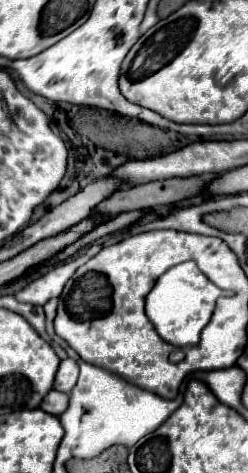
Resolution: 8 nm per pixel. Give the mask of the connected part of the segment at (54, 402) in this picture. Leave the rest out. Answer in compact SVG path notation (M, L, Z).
M49 391L41 403L41 409L51 413L51 415L61 415L65 409L69 407L69 395L67 393L61 393L61 391Z

